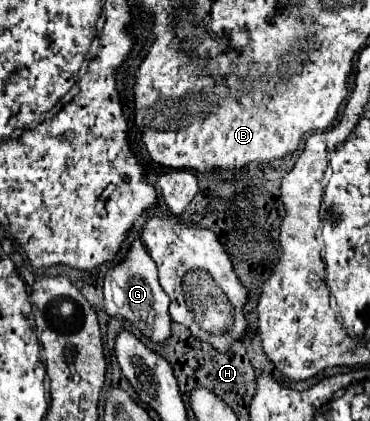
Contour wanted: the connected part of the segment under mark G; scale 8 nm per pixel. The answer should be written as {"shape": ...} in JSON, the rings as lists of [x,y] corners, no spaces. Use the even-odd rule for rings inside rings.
{"shape":[[[134,238],[124,258],[112,268],[108,268],[102,290],[104,290],[104,308],[110,316],[126,318],[154,342],[164,342],[166,338],[170,338],[170,314],[168,314],[170,298],[160,288],[156,264],[150,260],[140,238]]]}

